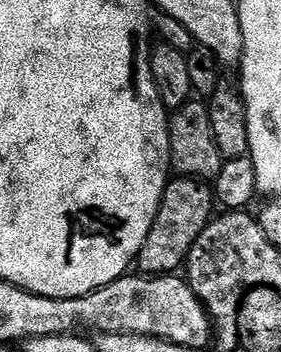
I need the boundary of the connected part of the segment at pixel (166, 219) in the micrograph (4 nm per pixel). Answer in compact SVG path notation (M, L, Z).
M183 176L173 177L162 192L156 219L150 228L150 236L146 236L146 244L142 244L138 252L135 269L145 276L175 275L179 271L176 269L179 266L181 269L187 263L190 248L194 248L198 236L202 236L202 232L212 221L212 206L214 207L214 190L207 181Z

